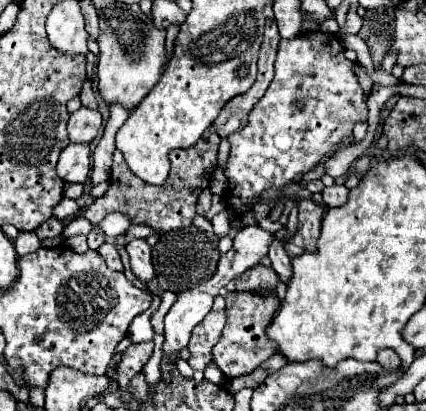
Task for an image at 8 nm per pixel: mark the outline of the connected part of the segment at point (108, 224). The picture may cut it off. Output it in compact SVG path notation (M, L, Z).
M108 214L108 218L104 218L100 222L100 230L108 236L108 238L118 238L122 236L128 228L132 226L130 218L124 214Z

